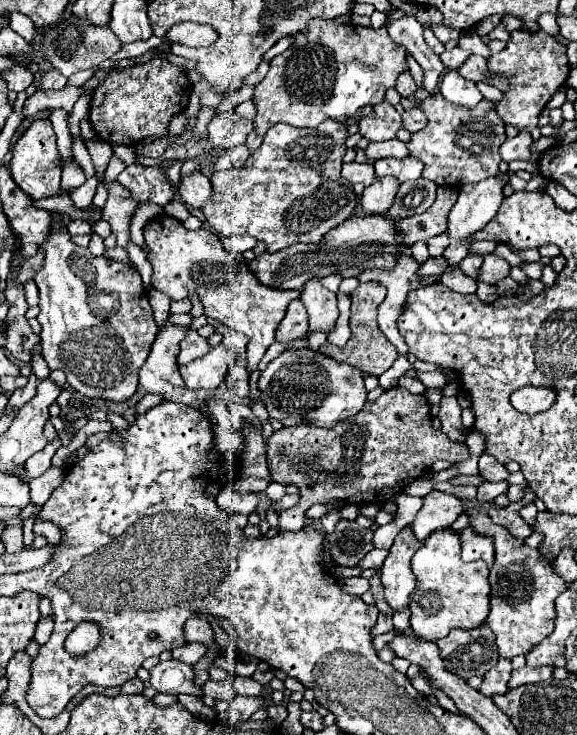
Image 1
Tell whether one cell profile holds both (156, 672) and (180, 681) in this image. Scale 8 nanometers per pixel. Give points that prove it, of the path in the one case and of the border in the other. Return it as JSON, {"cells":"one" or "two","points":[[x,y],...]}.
{"cells":"one","points":[[157,685]]}

